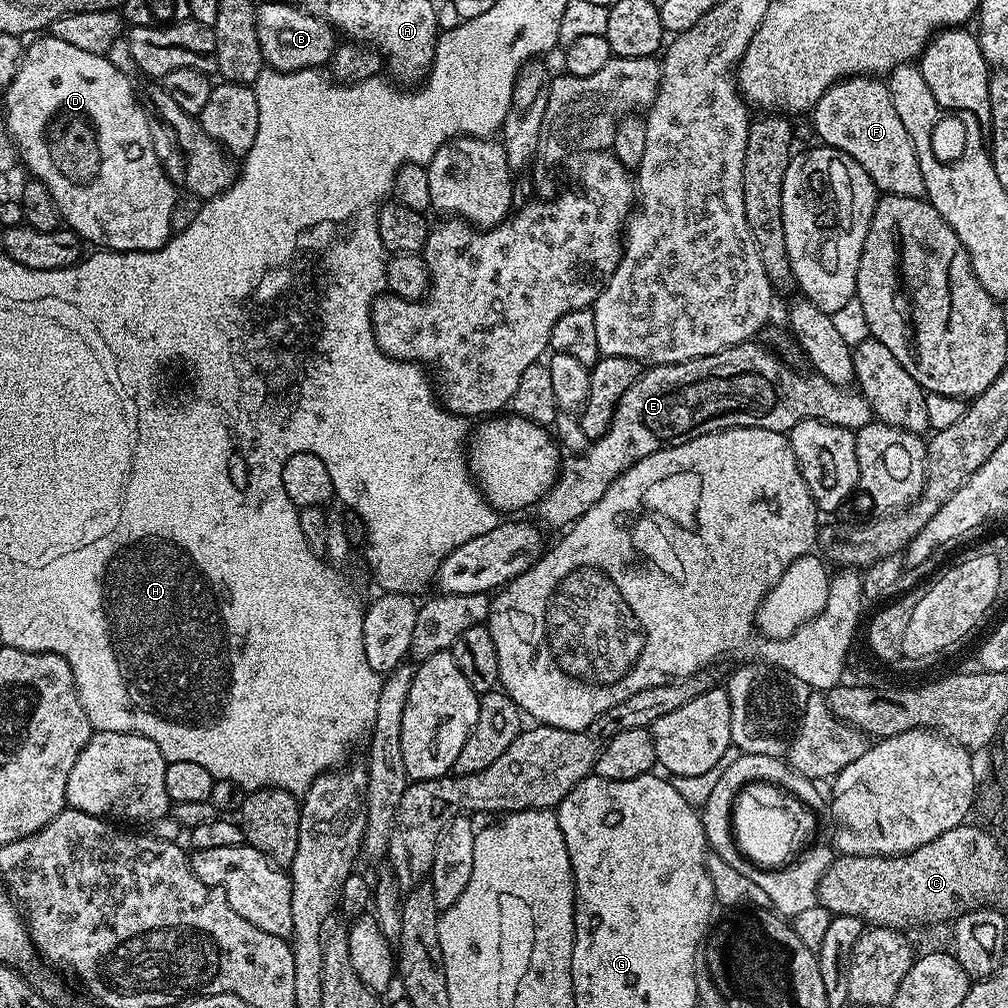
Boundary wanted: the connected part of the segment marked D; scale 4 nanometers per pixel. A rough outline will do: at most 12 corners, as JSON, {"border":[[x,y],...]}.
{"border":[[23,49],[2,123],[61,221],[158,250],[178,189],[107,55]]}

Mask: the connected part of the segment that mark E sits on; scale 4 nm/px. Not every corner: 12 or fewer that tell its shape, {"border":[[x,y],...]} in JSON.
{"border":[[763,343],[641,371],[535,505],[567,529],[623,472],[727,428],[873,423]]}

